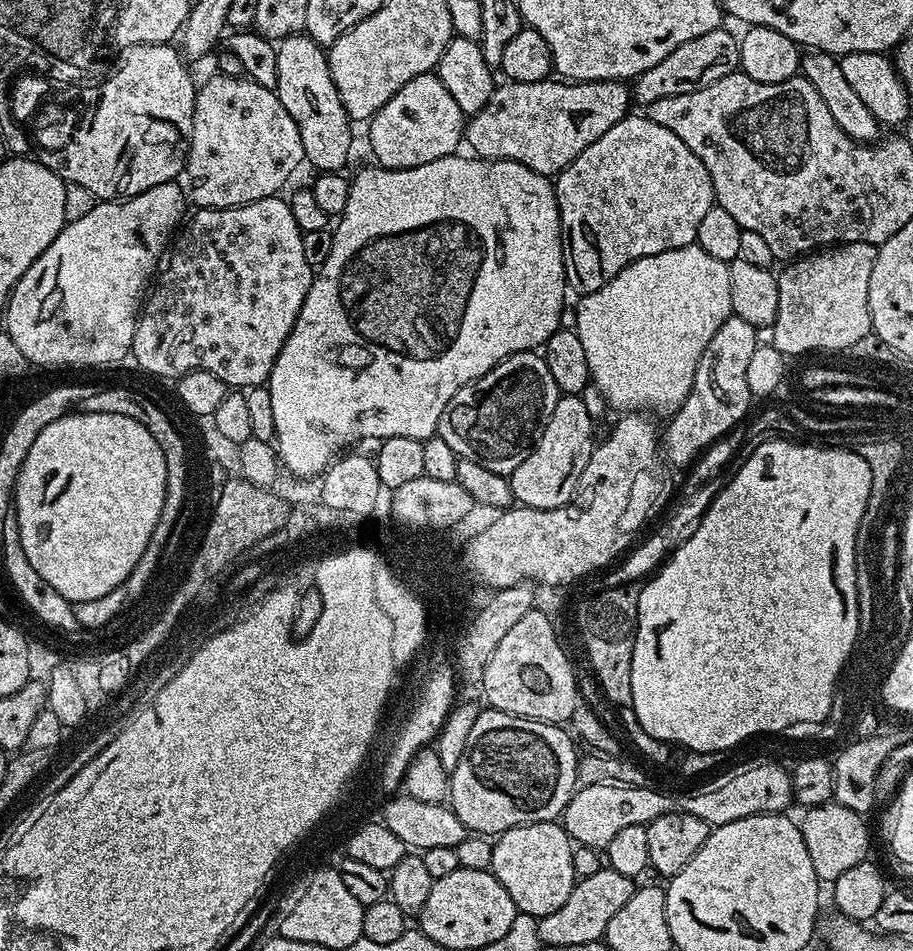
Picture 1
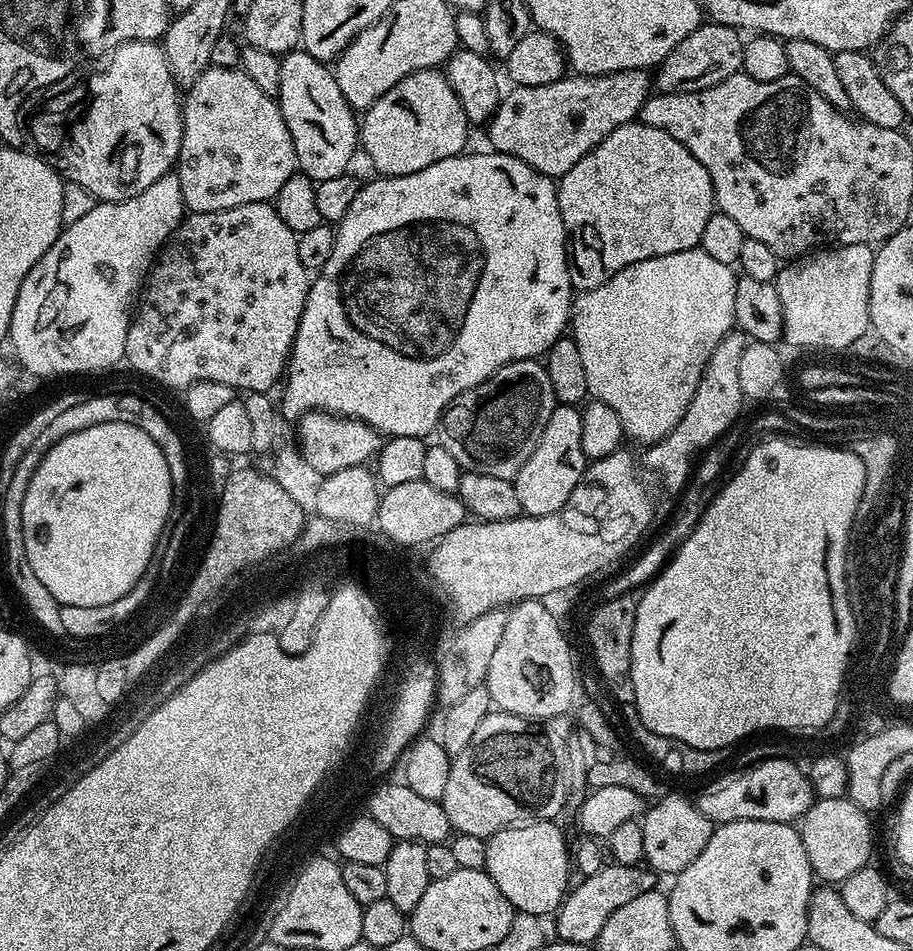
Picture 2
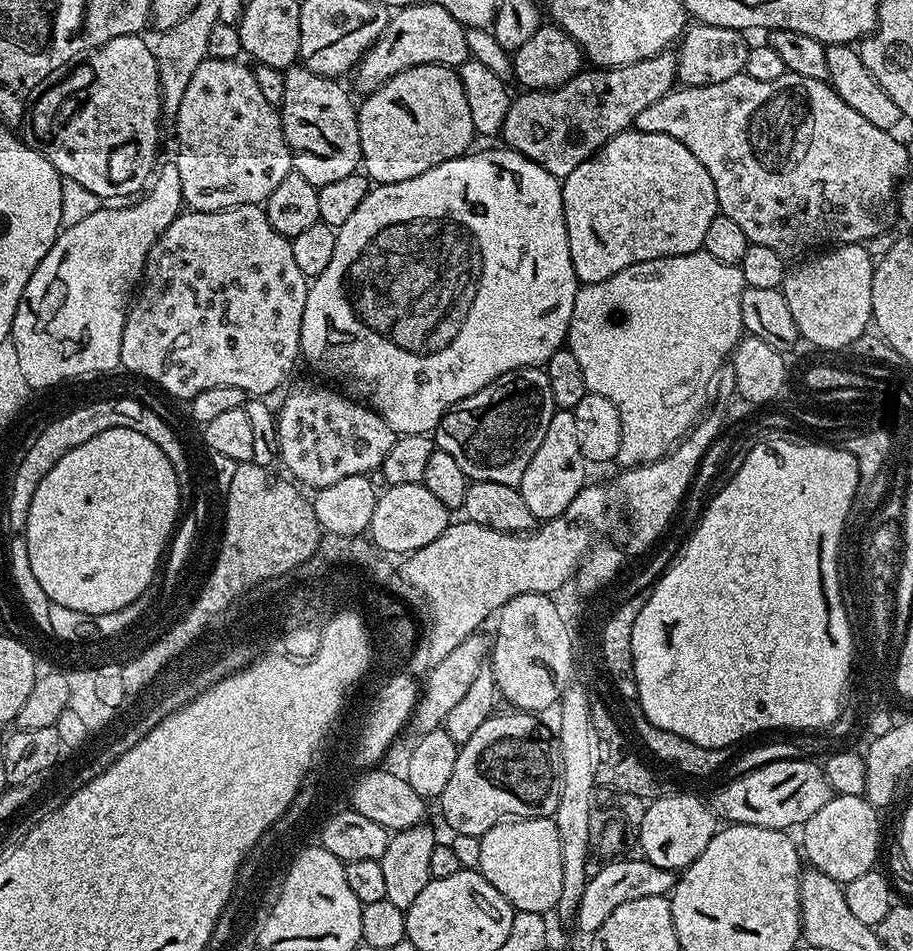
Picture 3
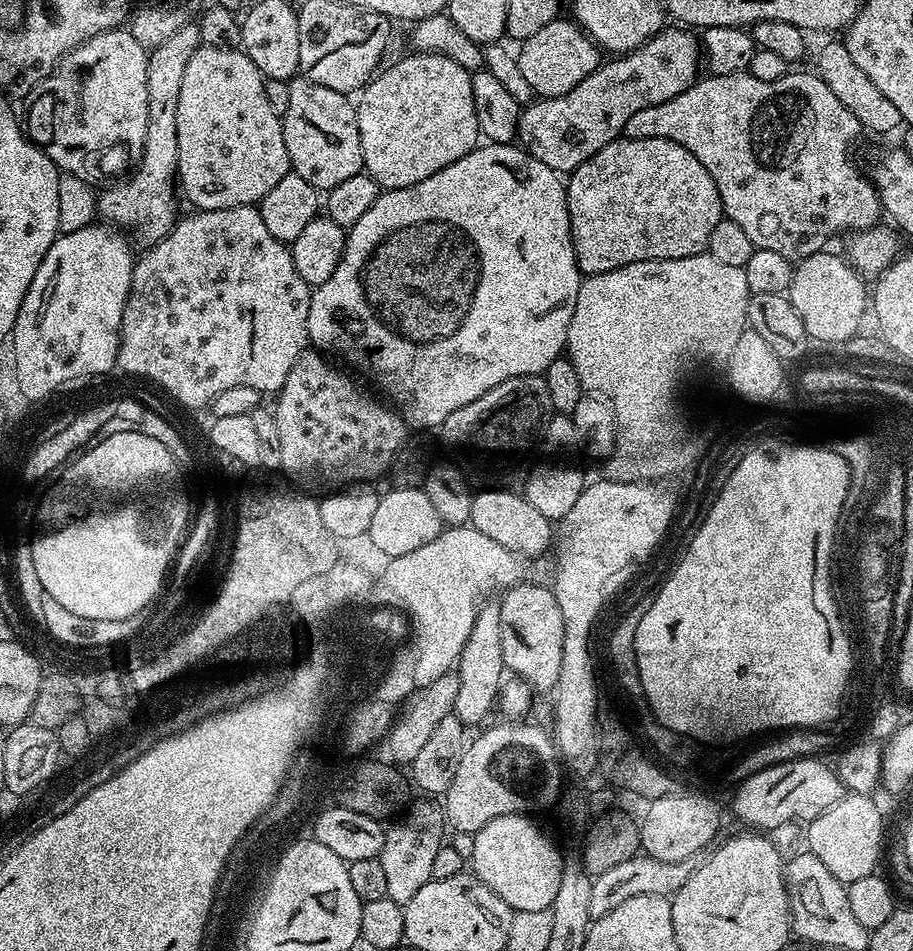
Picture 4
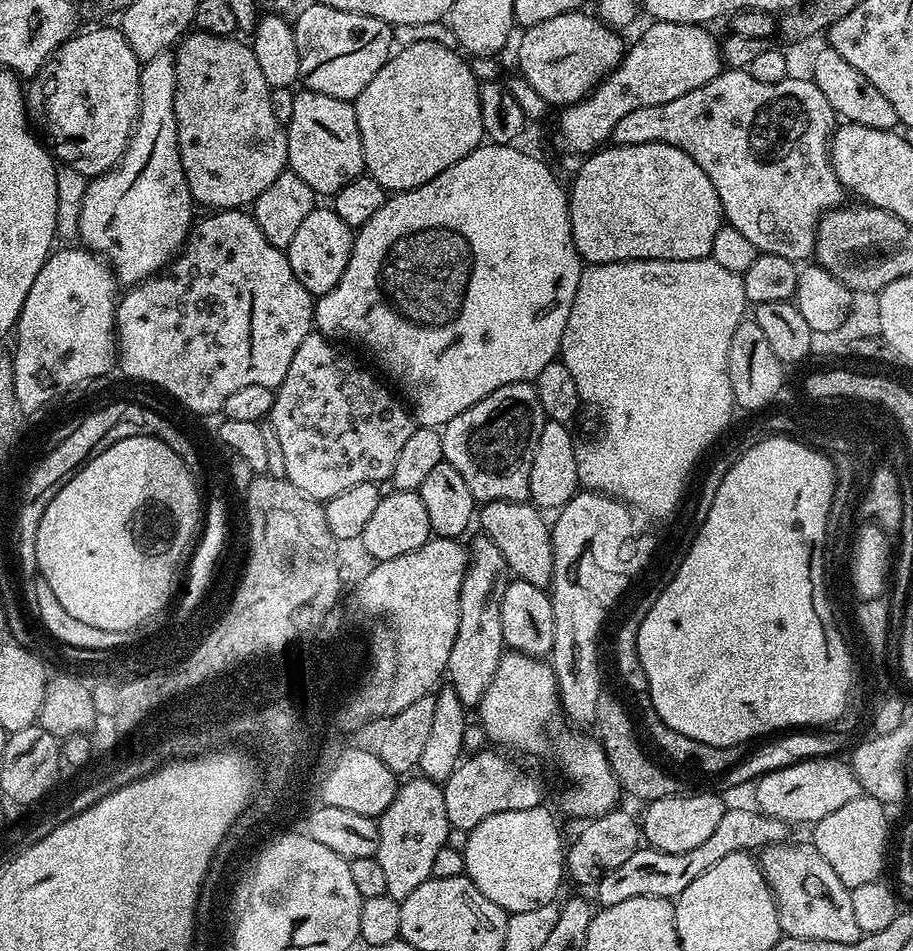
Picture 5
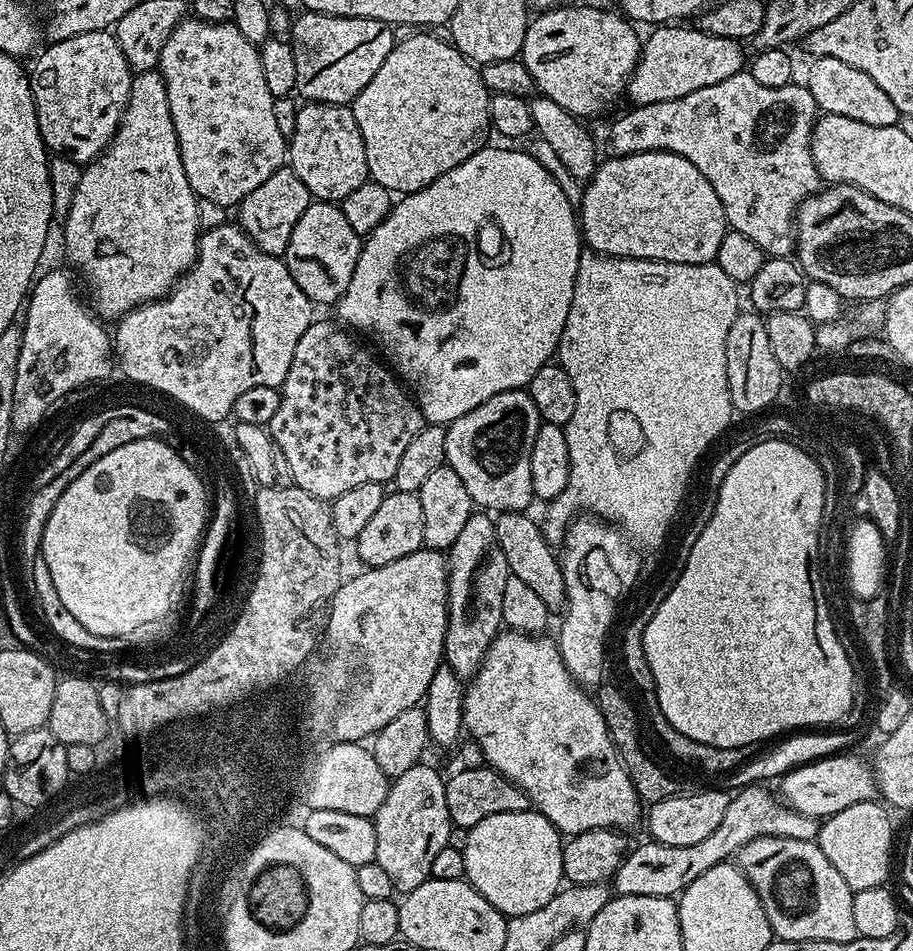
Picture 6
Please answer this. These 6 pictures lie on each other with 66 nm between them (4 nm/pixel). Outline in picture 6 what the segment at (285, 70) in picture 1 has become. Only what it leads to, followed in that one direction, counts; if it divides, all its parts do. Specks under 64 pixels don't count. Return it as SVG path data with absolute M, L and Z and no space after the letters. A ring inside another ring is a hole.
M301 103L296 110L294 134L286 144L286 160L316 200L342 201L370 179L364 139L347 104Z

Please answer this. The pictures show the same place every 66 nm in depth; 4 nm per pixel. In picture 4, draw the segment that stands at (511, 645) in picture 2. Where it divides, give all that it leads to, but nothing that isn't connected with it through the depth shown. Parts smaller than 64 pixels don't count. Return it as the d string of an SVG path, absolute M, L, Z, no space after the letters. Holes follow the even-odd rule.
M521 582L507 589L499 597L502 622L502 658L504 667L537 693L551 693L558 682L558 669L562 664L562 638L564 623L557 612L558 602L551 587Z

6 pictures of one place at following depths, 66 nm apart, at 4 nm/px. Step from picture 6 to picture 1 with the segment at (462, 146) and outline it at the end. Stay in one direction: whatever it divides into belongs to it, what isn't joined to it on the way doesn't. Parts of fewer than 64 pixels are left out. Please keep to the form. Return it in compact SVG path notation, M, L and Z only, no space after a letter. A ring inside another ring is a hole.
M432 72L410 78L386 106L374 114L368 128L368 144L376 155L375 163L381 168L413 168L426 166L426 162L438 162L438 158L446 158L457 151L456 148L466 136L466 117L462 110L458 110L458 102L454 102L450 90L442 86L442 82Z

